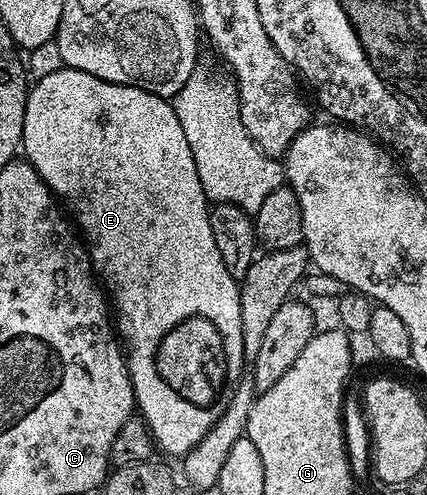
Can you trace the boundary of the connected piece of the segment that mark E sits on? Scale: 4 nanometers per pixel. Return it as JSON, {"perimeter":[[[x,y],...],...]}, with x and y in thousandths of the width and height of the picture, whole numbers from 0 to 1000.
{"perimeter":[[[152,137],[136,145],[117,145],[117,154],[98,154],[73,168],[61,202],[52,275],[56,277],[54,317],[84,341],[89,356],[98,356],[98,364],[122,382],[122,390],[148,410],[155,424],[155,414],[159,414],[157,430],[166,434],[173,448],[173,438],[178,438],[176,455],[204,495],[215,543],[227,564],[248,580],[267,612],[276,667],[286,677],[288,697],[295,701],[300,758],[314,784],[319,828],[326,842],[335,844],[344,857],[349,873],[356,875],[363,907],[372,915],[377,909],[384,917],[415,917],[415,921],[443,917],[454,897],[464,897],[464,889],[473,889],[473,881],[492,873],[492,865],[515,846],[520,832],[529,832],[553,780],[574,754],[576,725],[567,687],[562,572],[555,562],[539,558],[529,533],[520,533],[520,517],[511,517],[511,493],[501,493],[501,469],[492,469],[492,436],[487,434],[492,406],[475,388],[445,289],[436,283],[433,269],[426,267],[424,248],[410,232],[410,218],[403,216],[396,200],[375,198],[368,190],[354,190],[321,174],[267,170],[230,154],[211,154],[211,145]]]}

